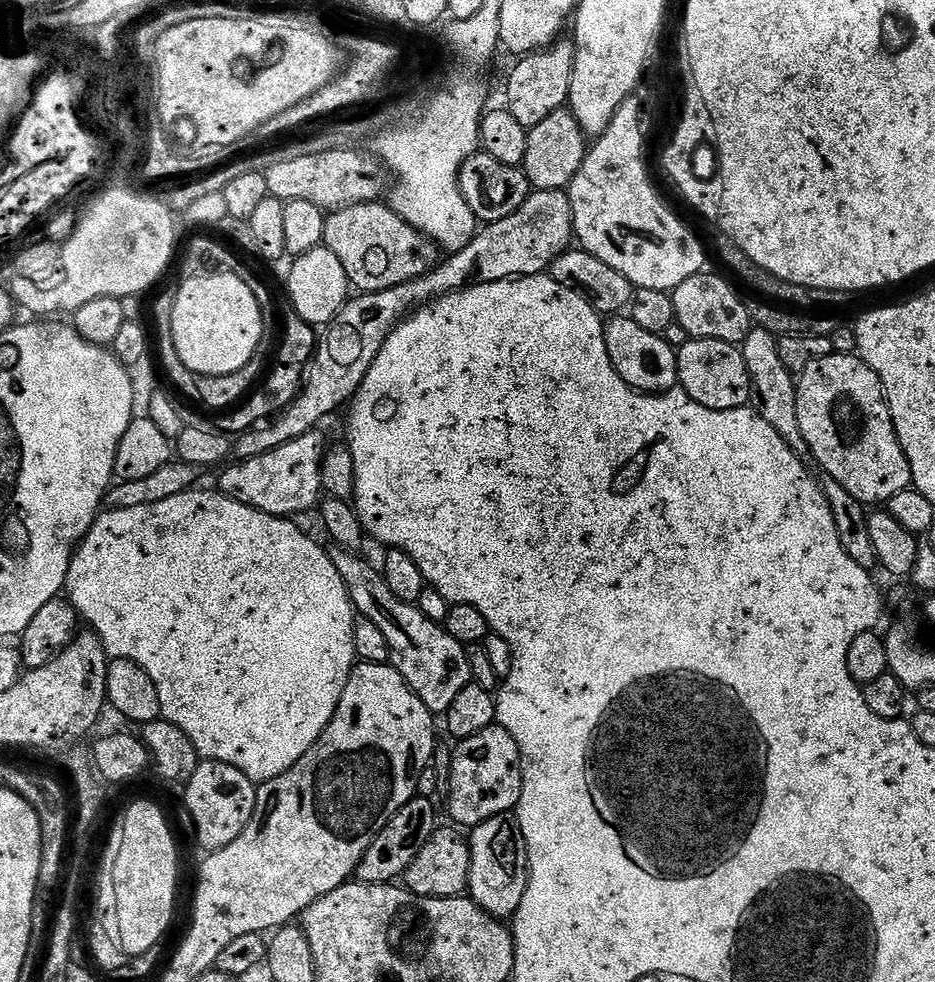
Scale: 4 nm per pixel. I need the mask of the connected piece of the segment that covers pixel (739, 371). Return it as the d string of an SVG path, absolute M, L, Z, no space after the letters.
M688 338L685 341L684 345L679 345L676 354L676 374L679 387L684 387L683 395L714 410L730 410L747 405L750 393L743 351L727 340Z

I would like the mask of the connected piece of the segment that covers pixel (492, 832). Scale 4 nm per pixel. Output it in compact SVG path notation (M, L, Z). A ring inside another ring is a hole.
M503 815L493 816L490 820L484 820L476 825L470 832L470 843L472 852L472 861L470 862L469 878L467 891L471 899L475 900L489 916L493 918L508 918L516 911L516 907L522 902L524 893L525 877L516 873L516 856L518 860L518 848L512 845L512 836L514 840L514 828L511 823L508 824Z

